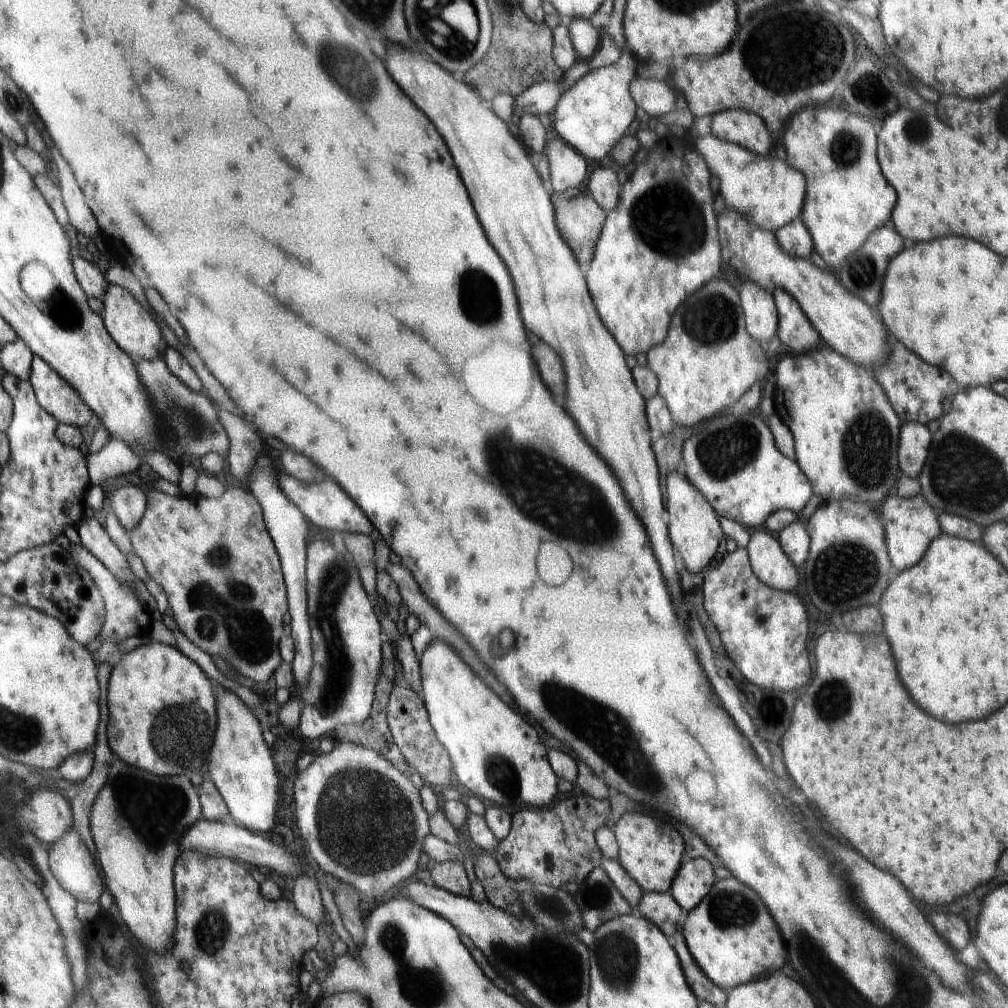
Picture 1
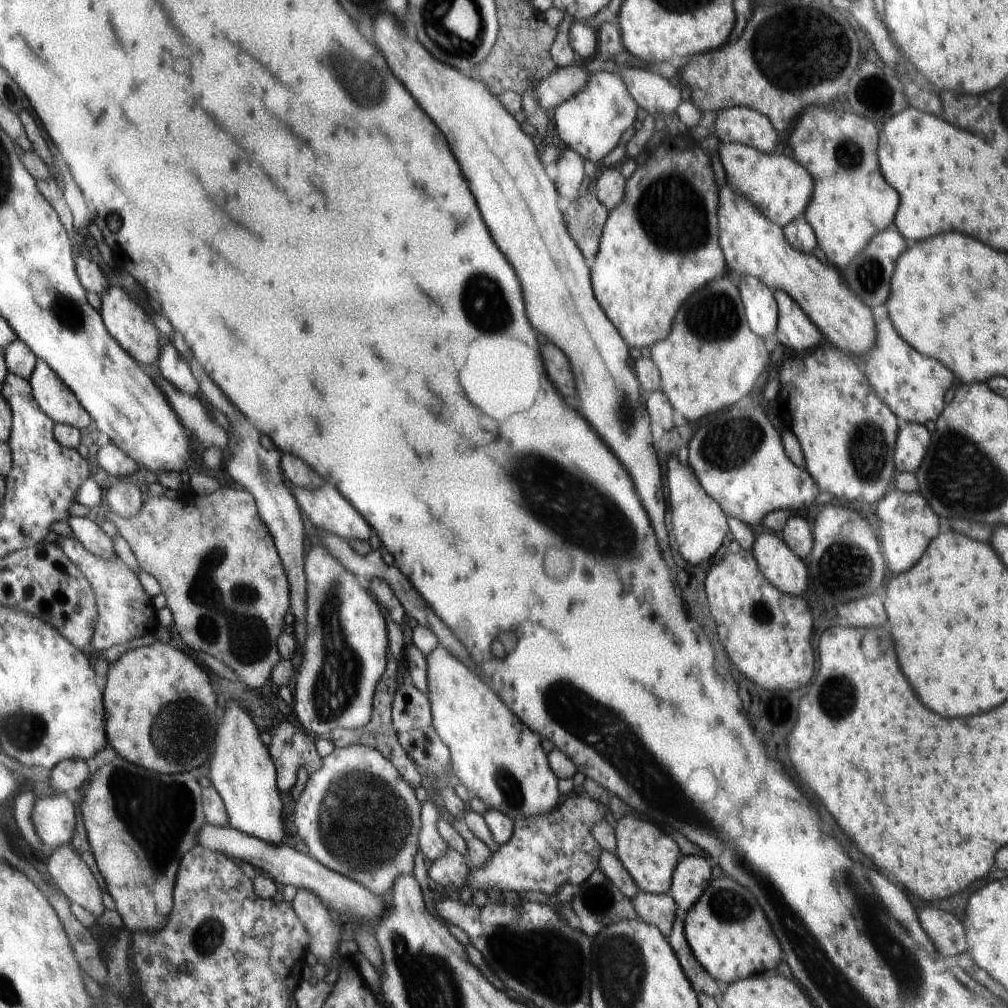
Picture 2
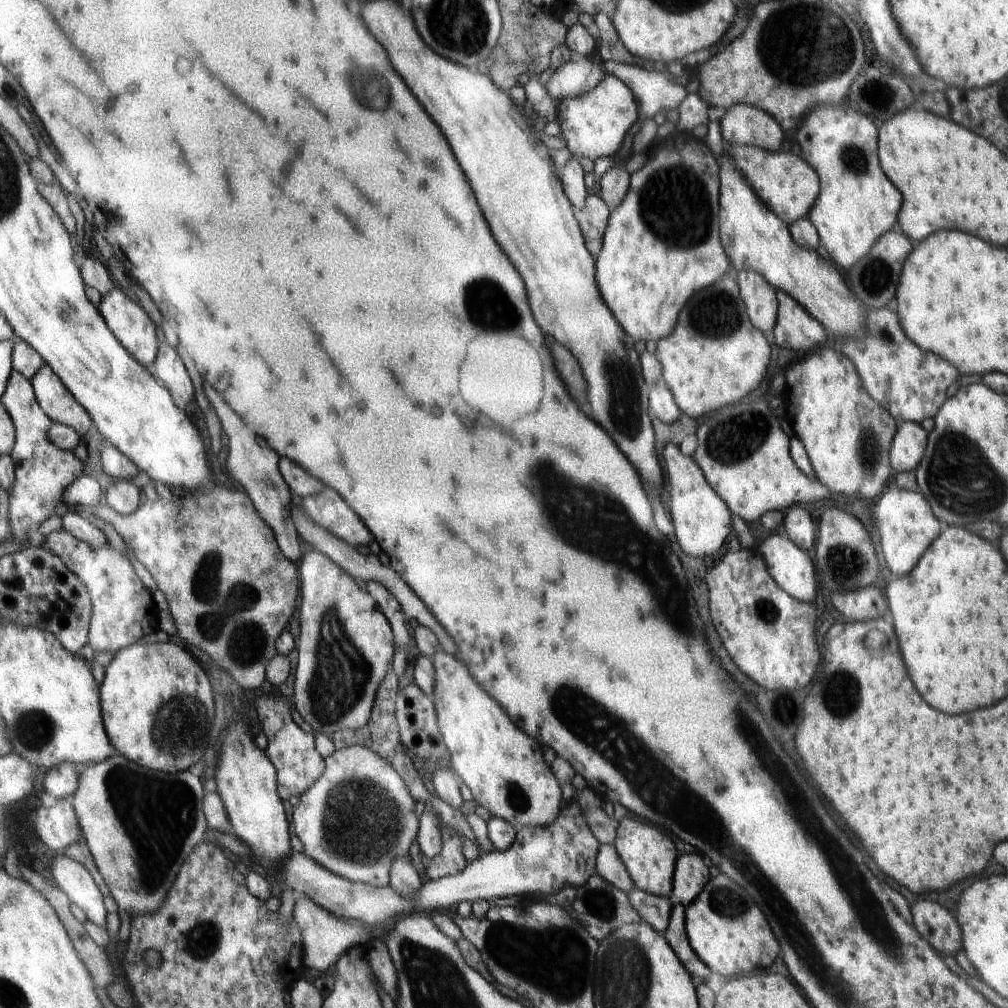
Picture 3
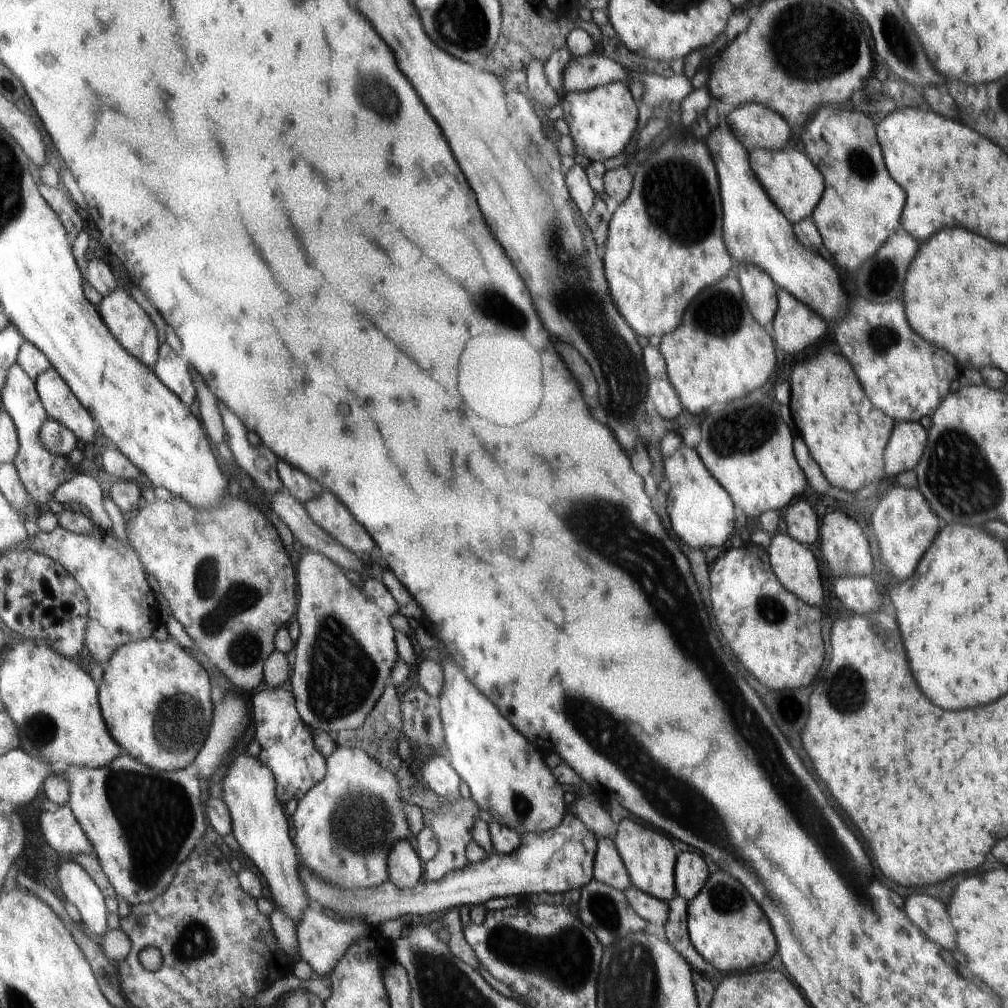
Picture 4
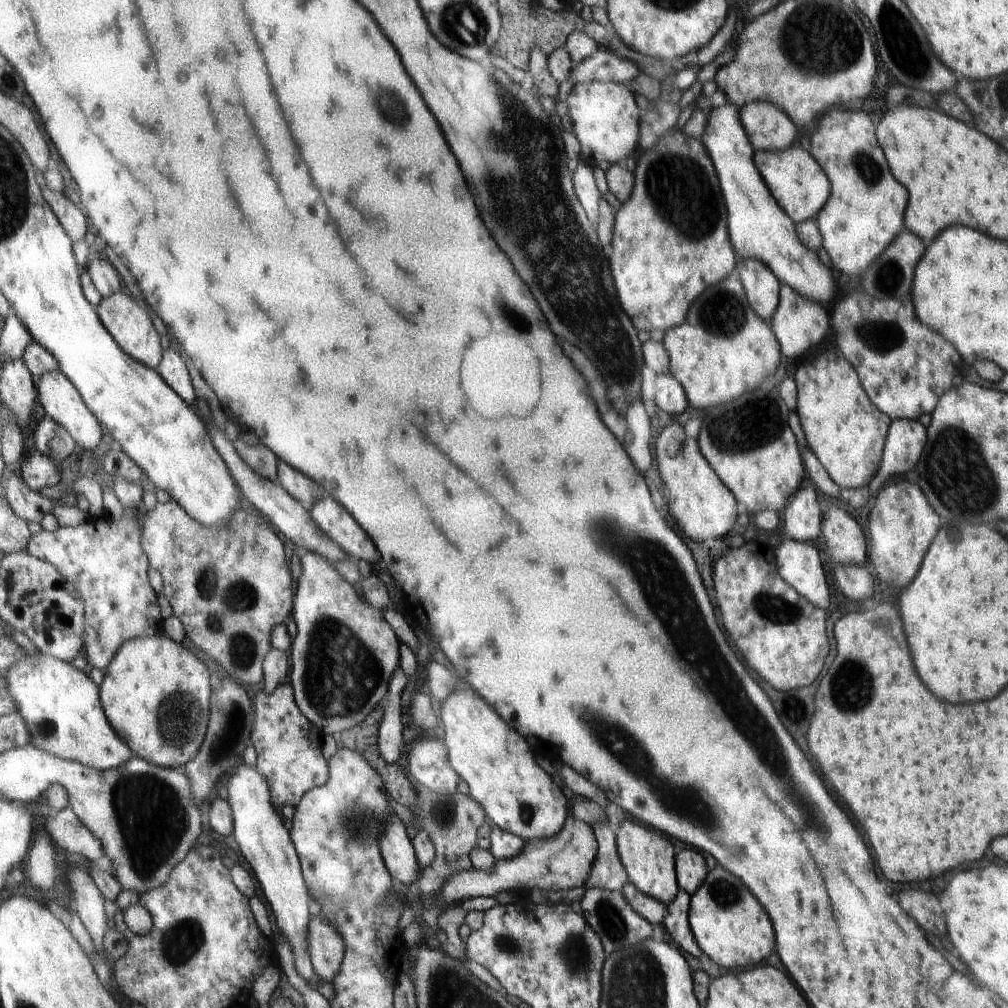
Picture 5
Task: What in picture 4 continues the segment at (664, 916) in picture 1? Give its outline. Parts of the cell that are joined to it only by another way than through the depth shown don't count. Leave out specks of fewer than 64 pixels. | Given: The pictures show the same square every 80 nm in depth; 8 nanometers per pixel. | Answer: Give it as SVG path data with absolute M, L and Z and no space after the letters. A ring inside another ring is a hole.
M634 885L628 887L623 893L640 918L643 918L657 932L663 931L669 917L668 902L658 900L655 896L642 892Z

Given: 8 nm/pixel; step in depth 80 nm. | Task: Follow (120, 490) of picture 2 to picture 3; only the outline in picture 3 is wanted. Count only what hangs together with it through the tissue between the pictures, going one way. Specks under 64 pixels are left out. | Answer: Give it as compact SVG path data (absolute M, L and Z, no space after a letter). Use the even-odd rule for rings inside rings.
M118 479L107 490L107 503L123 515L135 513L142 504L141 484L142 481Z

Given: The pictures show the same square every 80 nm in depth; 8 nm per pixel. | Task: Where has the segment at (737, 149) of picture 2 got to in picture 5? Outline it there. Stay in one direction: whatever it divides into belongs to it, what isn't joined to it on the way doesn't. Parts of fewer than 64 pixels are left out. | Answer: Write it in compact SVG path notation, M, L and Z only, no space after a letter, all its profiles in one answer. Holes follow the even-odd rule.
M798 144L784 150L758 151L756 166L771 194L795 224L816 218L820 210L827 204L831 189L829 178L817 159Z

